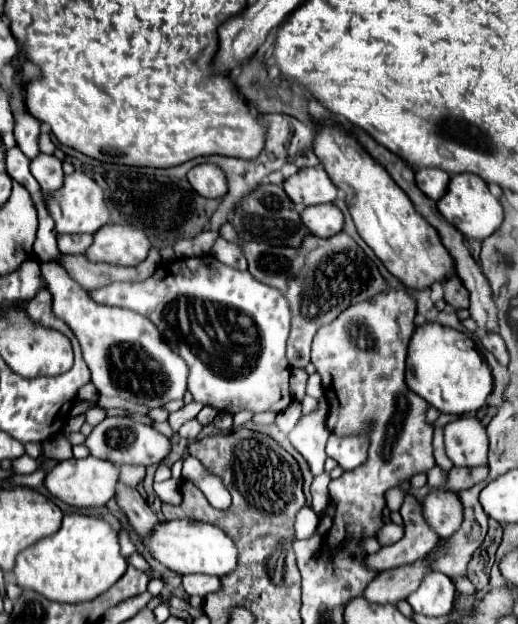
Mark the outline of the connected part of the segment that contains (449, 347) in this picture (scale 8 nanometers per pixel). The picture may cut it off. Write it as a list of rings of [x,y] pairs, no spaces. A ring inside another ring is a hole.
[[[438,323],[420,325],[408,347],[406,359],[406,381],[408,387],[436,407],[440,413],[464,415],[484,407],[488,395],[492,393],[494,379],[492,371],[480,351],[480,347],[466,335]]]

